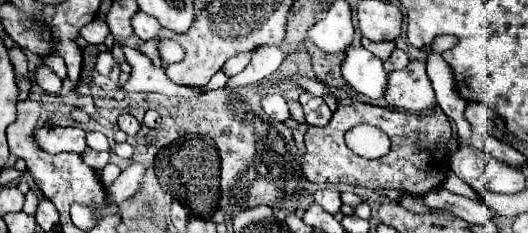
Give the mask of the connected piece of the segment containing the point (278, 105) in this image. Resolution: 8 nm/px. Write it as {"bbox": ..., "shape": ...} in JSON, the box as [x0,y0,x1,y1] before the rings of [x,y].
{"bbox":[261,94,289,122],"shape":[[[269,94],[261,100],[263,104],[263,110],[267,116],[271,116],[273,120],[279,120],[279,122],[285,122],[289,120],[289,104],[283,96],[279,94]]]}

